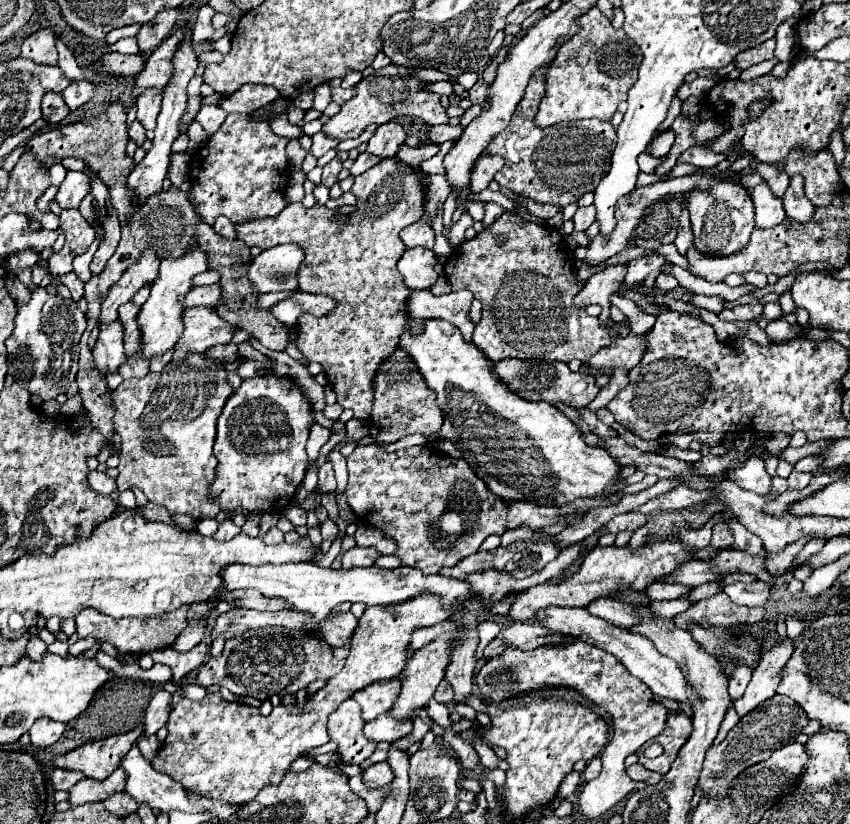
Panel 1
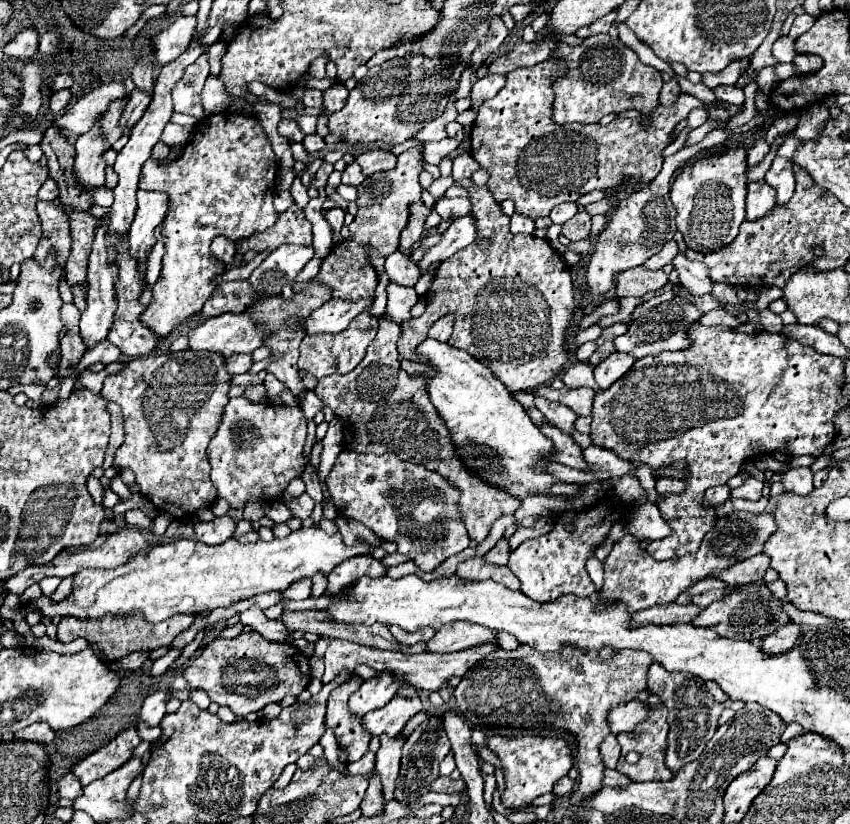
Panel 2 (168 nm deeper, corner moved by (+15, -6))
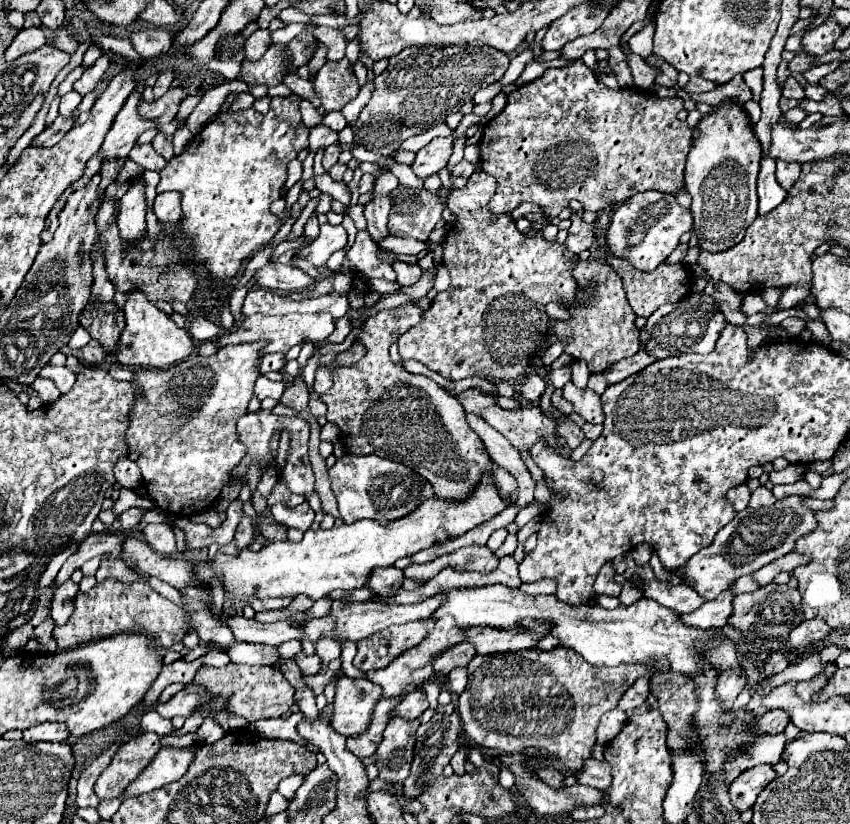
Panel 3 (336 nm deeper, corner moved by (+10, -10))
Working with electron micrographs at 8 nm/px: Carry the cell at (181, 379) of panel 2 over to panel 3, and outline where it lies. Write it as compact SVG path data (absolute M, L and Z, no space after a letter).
M262 342L236 344L220 348L210 358L192 354L192 358L162 370L136 372L136 404L130 428L126 432L126 442L130 452L140 454L136 464L142 470L144 488L164 512L172 516L190 516L212 506L224 484L230 480L230 468L234 468L242 456L246 456L246 446L242 446L236 434L236 422L248 412L248 402L254 396L254 382L260 376L260 350Z

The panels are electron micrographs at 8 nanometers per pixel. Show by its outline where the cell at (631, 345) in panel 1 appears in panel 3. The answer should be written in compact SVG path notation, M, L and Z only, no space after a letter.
M694 292L680 302L664 304L648 318L646 332L650 338L644 350L650 352L650 356L654 358L668 358L668 356L680 356L690 352L710 354L726 324L728 322L724 320L722 310L718 310L716 300L712 300L712 296L706 296L704 292Z

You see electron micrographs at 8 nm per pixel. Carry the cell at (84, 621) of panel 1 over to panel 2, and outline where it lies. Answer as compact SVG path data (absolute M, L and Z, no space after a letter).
M133 614L129 618L105 616L101 622L83 622L77 618L63 618L57 626L57 638L59 638L59 642L71 642L75 638L87 638L89 642L97 642L101 646L107 660L117 660L117 658L123 658L131 652L141 652L141 650L149 652L149 650L167 646L175 640L175 636L179 632L183 632L191 624L193 624L193 616L171 616L169 620L163 620L161 624L147 624L137 614Z

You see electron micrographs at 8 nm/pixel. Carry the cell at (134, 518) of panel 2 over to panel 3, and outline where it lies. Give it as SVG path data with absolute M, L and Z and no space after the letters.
M146 524L144 526L144 538L150 544L150 548L154 548L160 554L172 556L176 554L176 538L172 532L170 524Z

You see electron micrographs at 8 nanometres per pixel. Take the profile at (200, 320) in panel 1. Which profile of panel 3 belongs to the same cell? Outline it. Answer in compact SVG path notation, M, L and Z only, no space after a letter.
M320 312L320 314L286 314L286 316L250 316L250 318L244 318L242 324L230 332L230 334L222 334L218 340L216 340L216 346L222 348L226 344L244 344L244 342L256 342L256 340L268 340L268 346L262 350L264 354L268 352L282 352L286 354L292 346L296 344L302 344L302 342L320 342L320 340L326 340L336 328L336 320L334 316L326 314L326 312Z

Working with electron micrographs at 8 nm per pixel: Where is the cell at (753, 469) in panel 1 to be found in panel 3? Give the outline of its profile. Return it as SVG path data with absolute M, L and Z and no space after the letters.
M760 486L758 490L752 492L752 498L750 498L750 508L764 508L764 506L770 506L774 504L776 498L772 494L772 490L768 490L766 486Z

